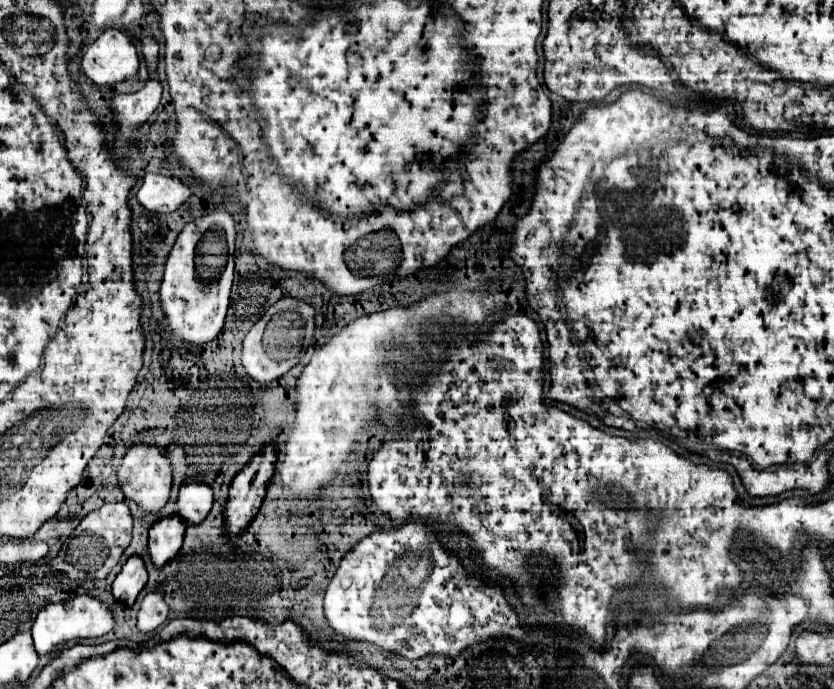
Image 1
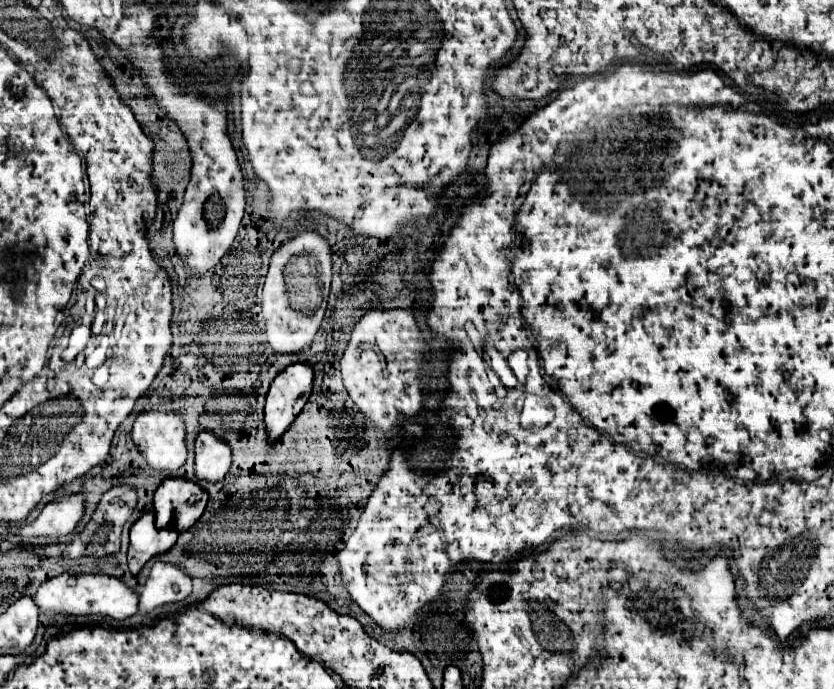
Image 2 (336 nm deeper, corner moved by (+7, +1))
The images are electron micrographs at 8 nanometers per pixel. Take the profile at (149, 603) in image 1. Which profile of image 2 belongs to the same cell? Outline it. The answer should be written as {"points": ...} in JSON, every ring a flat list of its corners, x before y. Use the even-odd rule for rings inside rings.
{"points":[[156,561,140,595,138,613,148,615,160,605,184,601,192,591,192,579,176,565]]}

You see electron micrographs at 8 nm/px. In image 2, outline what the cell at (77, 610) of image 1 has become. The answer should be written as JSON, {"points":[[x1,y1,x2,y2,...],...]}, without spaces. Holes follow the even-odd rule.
{"points":[[58,575,40,585,34,595,34,603,40,611,66,613,66,615,108,615,112,619,126,619,138,611,138,595,116,577,108,575]]}

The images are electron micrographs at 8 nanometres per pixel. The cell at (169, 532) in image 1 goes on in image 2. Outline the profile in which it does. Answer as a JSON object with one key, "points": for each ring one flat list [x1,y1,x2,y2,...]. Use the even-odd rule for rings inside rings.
{"points":[[166,479,154,493,154,517,156,517,156,527,160,529,166,529,166,527,172,527,176,531,186,531,190,529,198,519,200,515,204,513,204,507,206,507,206,501,208,501,208,493,198,487,196,483,192,481,186,481,186,479]]}

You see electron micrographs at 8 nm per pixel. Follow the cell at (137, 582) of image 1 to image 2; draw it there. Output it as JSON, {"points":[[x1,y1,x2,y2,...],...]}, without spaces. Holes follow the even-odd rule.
{"points":[[144,513,130,529,130,549,128,549,128,567,132,575,138,575,140,569,152,559,166,553,178,539,174,529,156,529,154,515]]}

